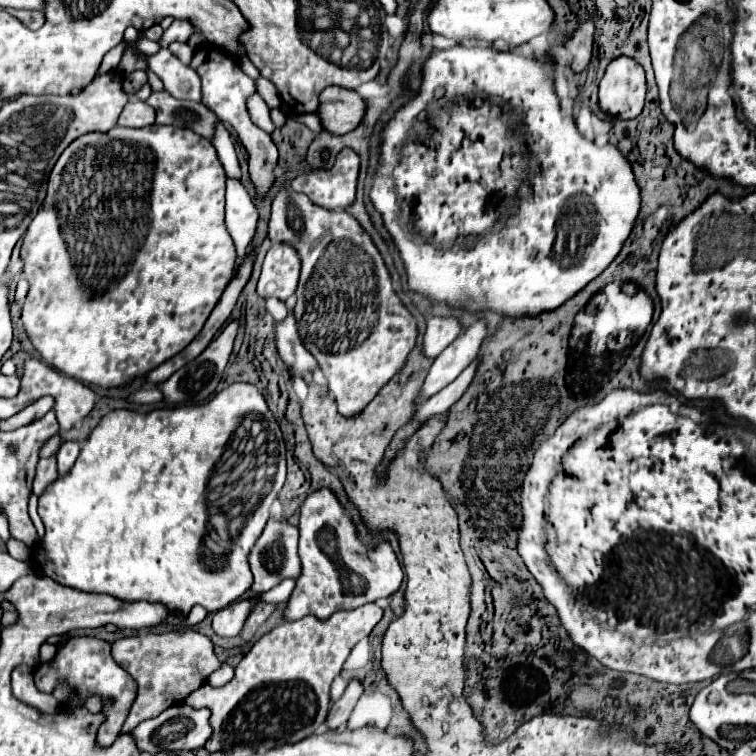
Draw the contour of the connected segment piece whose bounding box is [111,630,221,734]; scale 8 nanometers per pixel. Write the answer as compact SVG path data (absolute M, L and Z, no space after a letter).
M169 630L163 634L149 632L143 636L121 638L113 644L111 652L113 660L137 682L137 698L121 726L121 734L131 732L143 720L159 716L169 706L185 702L193 690L203 686L207 678L221 668L211 640L195 630Z

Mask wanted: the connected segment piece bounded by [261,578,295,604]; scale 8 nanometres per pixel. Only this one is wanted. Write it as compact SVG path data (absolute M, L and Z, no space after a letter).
M285 578L285 580L281 580L273 590L261 594L261 600L271 602L271 604L287 602L287 600L289 600L289 594L293 592L293 586L295 586L295 580L293 580L293 578Z

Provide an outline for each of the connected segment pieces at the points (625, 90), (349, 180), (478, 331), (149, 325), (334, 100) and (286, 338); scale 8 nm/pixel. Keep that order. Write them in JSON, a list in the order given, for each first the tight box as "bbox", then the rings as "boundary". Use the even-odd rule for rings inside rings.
[{"bbox":[599,58,647,118],"boundary":[[[615,58],[599,84],[599,106],[615,118],[635,118],[643,110],[647,80],[643,66],[629,58]]]},{"bbox":[291,148,359,210],"boundary":[[[343,148],[331,168],[309,170],[297,176],[291,186],[297,192],[307,194],[315,204],[335,210],[347,208],[355,200],[359,172],[359,156],[351,148]]]},{"bbox":[415,322,487,406],"boundary":[[[477,322],[467,328],[459,338],[455,338],[453,344],[449,344],[431,364],[423,386],[415,398],[415,406],[421,404],[421,400],[427,400],[429,396],[437,394],[441,388],[451,384],[477,356],[481,342],[487,336],[487,324]]]},{"bbox":[21,124,235,388],"boundary":[[[151,124],[145,128],[113,126],[105,134],[91,132],[77,138],[73,146],[65,148],[65,154],[61,154],[61,158],[57,160],[49,176],[49,190],[45,204],[29,224],[21,248],[21,258],[25,262],[23,272],[29,280],[29,292],[23,304],[21,320],[27,336],[31,338],[41,358],[61,374],[67,374],[83,384],[93,384],[101,388],[119,388],[133,382],[139,376],[149,374],[161,362],[181,352],[201,332],[205,320],[209,318],[211,310],[219,302],[229,282],[229,274],[233,274],[235,250],[233,250],[233,238],[229,238],[229,232],[225,230],[223,212],[225,212],[225,170],[217,158],[213,144],[207,138],[193,134],[193,130],[185,130],[179,126],[159,126],[159,124]],[[59,208],[67,212],[67,244],[59,224],[59,212],[61,212]]]},{"bbox":[315,86,365,134],"boundary":[[[329,86],[319,94],[319,110],[315,112],[323,130],[331,134],[345,134],[353,130],[365,116],[365,100],[339,86]]]},{"bbox":[275,310,315,378],"boundary":[[[291,310],[285,320],[275,324],[275,340],[277,340],[277,350],[279,350],[281,360],[287,366],[295,368],[295,372],[301,378],[309,378],[311,370],[315,366],[315,358],[307,352],[307,348],[301,342]]]}]

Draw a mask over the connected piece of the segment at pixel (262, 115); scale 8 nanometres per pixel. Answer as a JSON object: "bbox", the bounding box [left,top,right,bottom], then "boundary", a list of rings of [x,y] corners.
{"bbox":[247,94,275,132],"boundary":[[[253,94],[253,96],[249,98],[247,106],[249,106],[249,116],[253,118],[253,122],[255,122],[261,130],[273,132],[275,126],[273,126],[271,118],[269,118],[269,108],[267,108],[265,100],[263,100],[259,94]]]}

